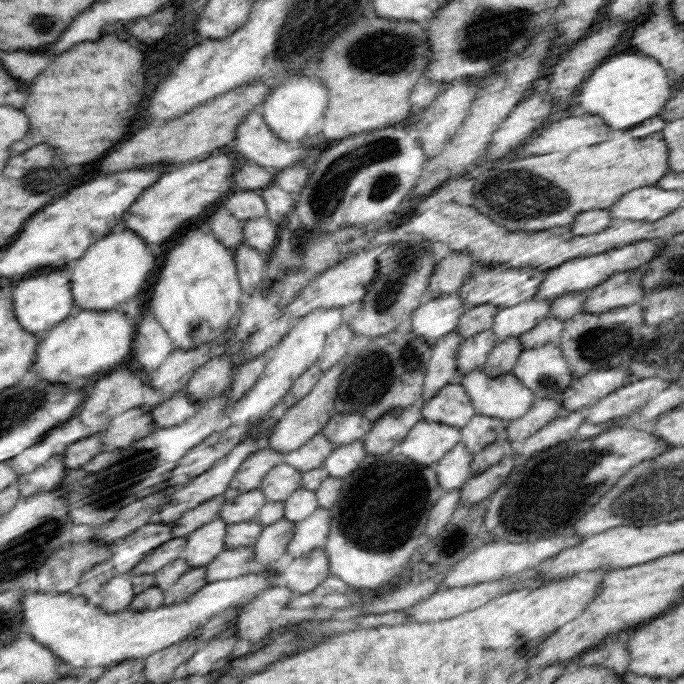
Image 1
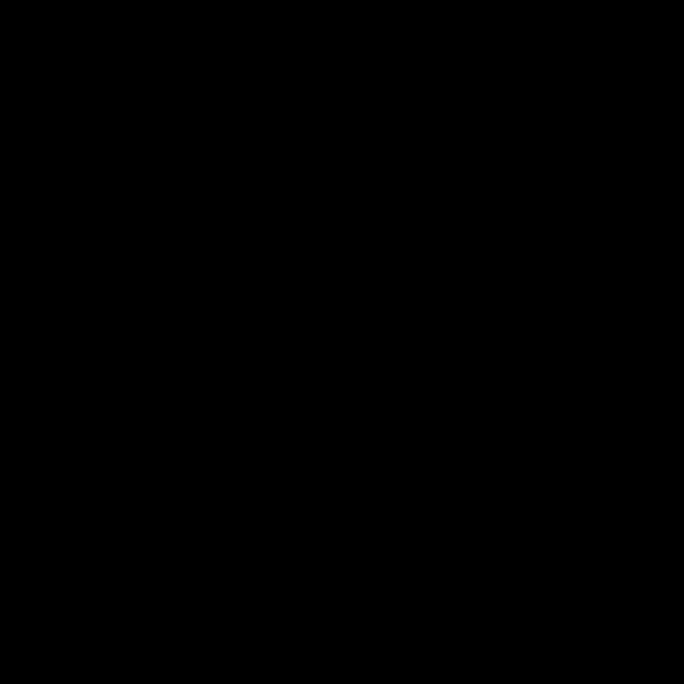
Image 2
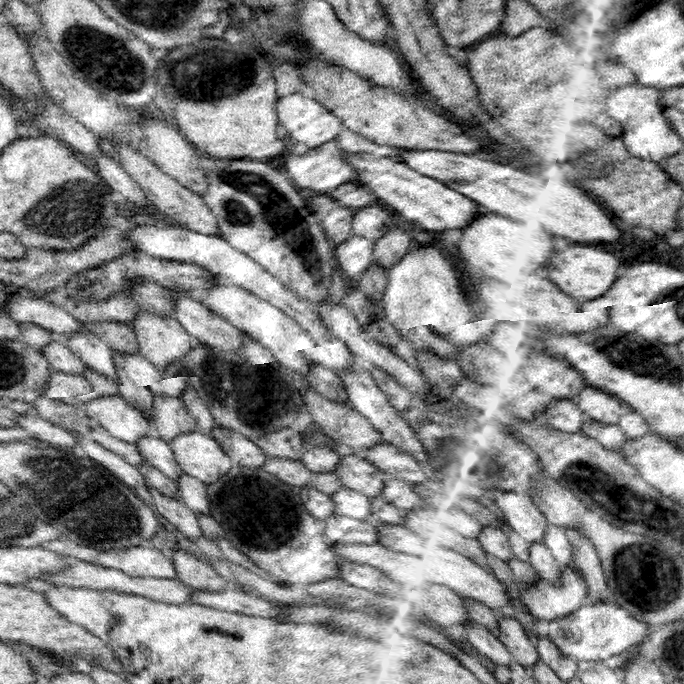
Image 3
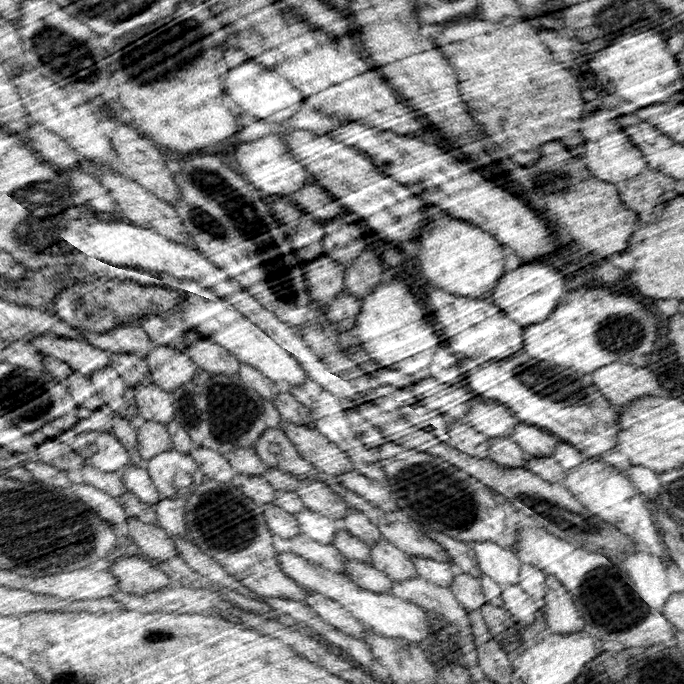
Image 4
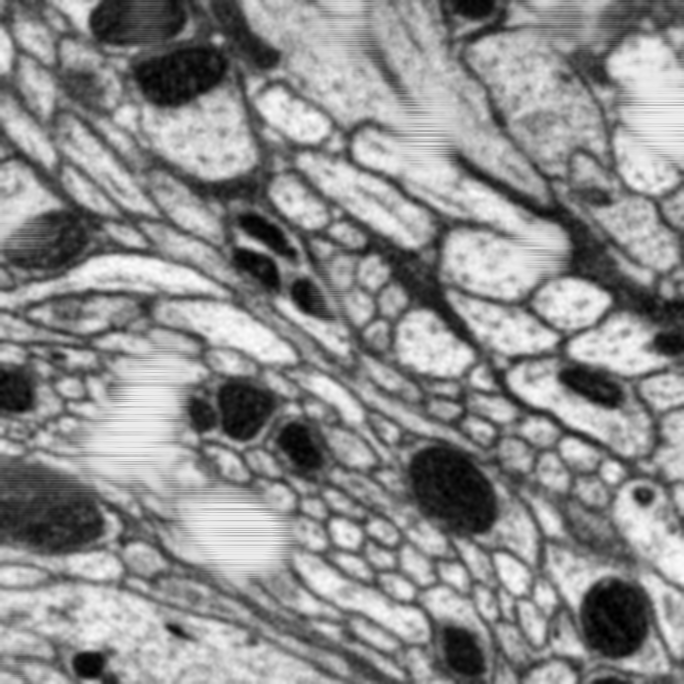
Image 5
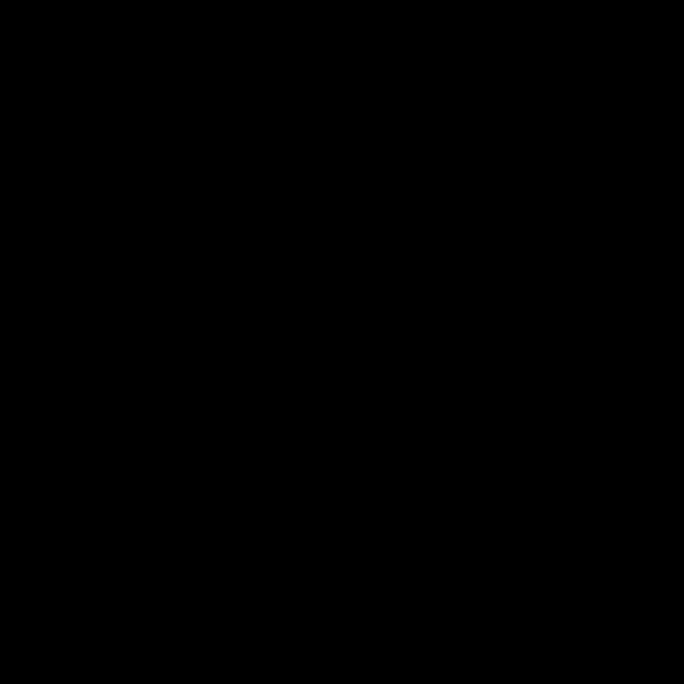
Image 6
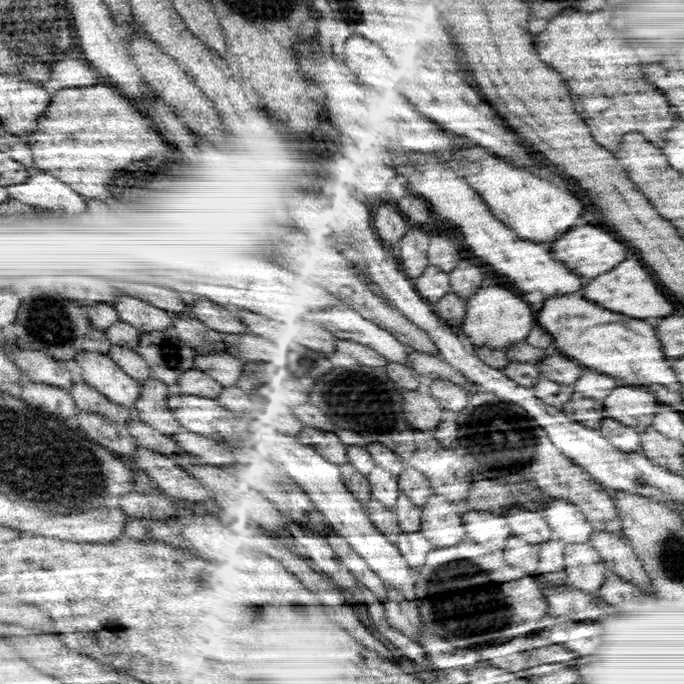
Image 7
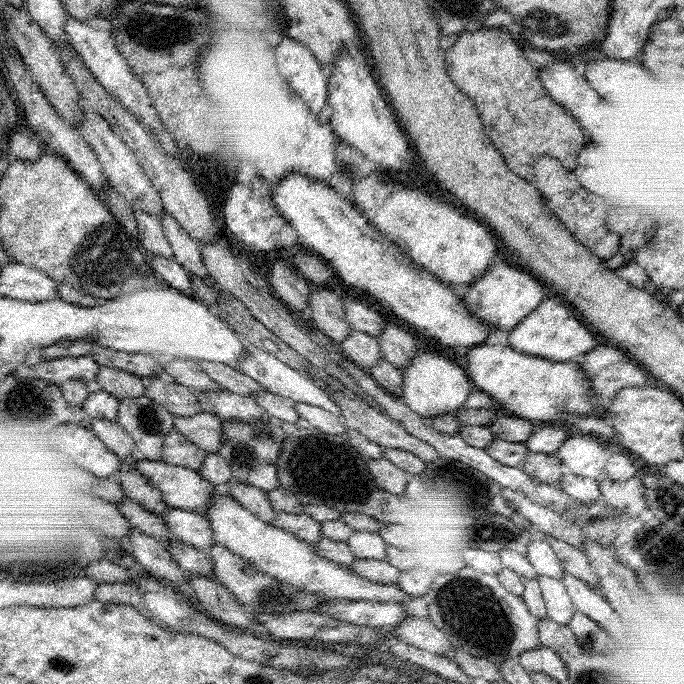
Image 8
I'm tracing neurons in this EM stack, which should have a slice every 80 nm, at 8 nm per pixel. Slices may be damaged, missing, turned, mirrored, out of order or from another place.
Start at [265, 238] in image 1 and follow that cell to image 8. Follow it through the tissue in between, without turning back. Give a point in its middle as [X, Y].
[361, 349]

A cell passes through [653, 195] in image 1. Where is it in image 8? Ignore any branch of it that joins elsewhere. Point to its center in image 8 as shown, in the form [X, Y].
[30, 285]

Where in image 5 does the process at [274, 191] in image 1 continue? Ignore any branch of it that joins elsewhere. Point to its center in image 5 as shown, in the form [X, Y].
[341, 272]

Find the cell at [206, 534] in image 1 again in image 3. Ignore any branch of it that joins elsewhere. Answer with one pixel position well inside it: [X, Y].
[467, 526]

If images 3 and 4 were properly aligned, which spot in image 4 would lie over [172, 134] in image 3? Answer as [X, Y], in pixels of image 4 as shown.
[131, 126]

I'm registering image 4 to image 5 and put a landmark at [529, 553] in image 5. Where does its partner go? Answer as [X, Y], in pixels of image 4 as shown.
[518, 549]

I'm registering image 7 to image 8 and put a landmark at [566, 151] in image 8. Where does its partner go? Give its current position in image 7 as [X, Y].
[653, 135]

